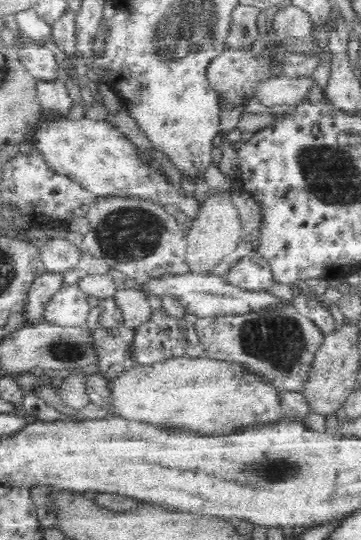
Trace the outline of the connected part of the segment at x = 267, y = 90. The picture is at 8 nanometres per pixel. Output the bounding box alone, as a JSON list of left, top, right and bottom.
[256,76,318,108]

